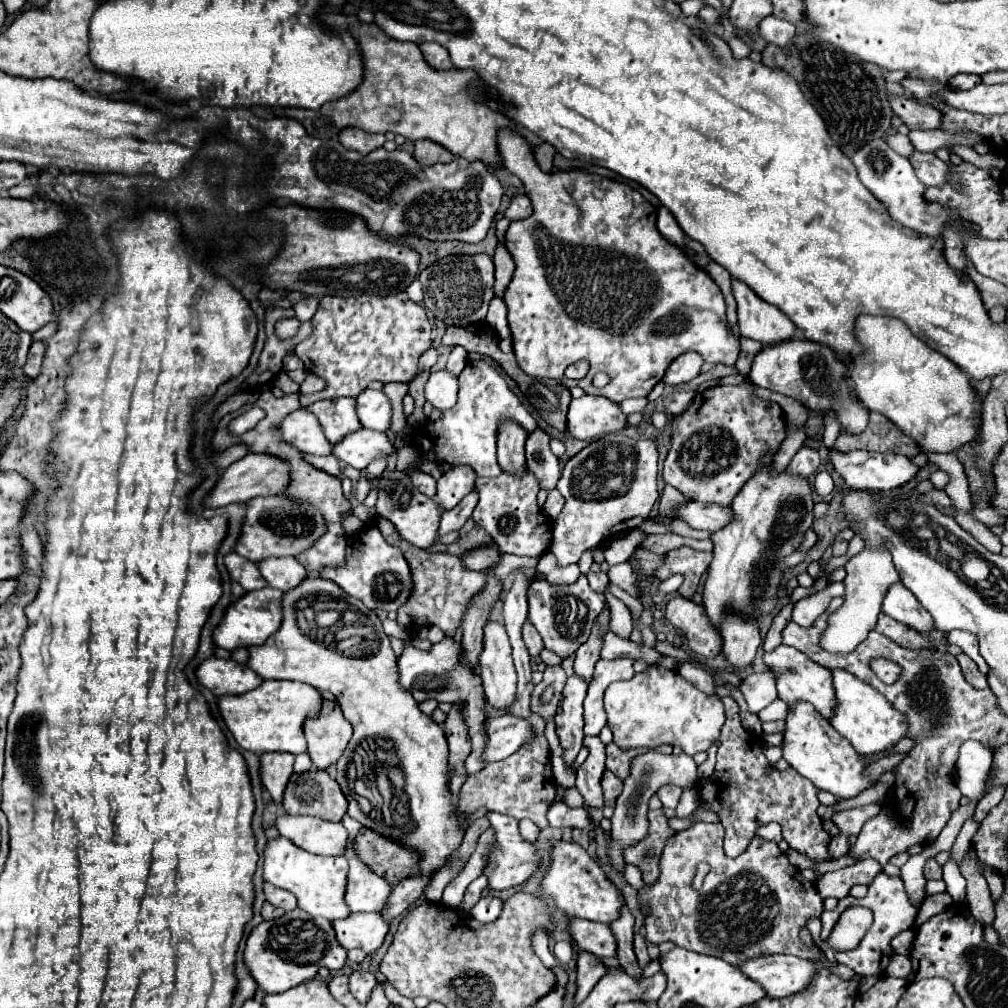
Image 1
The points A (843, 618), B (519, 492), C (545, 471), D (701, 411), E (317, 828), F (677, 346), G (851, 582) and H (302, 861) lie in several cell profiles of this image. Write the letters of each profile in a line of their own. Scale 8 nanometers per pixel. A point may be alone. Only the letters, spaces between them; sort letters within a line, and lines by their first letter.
A G
B
C
D
E
F
H

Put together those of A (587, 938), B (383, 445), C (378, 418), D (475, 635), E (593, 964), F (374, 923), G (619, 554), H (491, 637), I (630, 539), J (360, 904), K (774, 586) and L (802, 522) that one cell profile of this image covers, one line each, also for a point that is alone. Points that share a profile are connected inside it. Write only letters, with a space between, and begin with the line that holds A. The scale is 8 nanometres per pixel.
A
B
C
D
E
F
G I
H
J
K L

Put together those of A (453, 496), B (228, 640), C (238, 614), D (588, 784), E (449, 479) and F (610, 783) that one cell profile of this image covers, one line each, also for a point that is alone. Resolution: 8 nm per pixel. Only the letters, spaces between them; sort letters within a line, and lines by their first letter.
A E
B C
D
F

